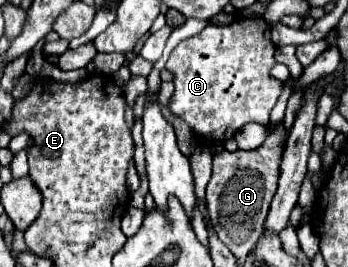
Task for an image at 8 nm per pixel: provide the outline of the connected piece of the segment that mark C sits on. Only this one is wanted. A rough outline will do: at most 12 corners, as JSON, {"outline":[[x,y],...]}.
{"outline":[[263,19],[209,25],[165,69],[213,145],[269,123],[283,83]]}

